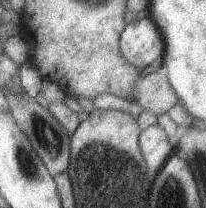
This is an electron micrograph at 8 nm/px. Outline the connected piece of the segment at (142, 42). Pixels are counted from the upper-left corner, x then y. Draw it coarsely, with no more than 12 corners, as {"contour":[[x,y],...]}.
{"contour":[[150,17],[126,25],[119,46],[140,70],[162,58],[162,31]]}

